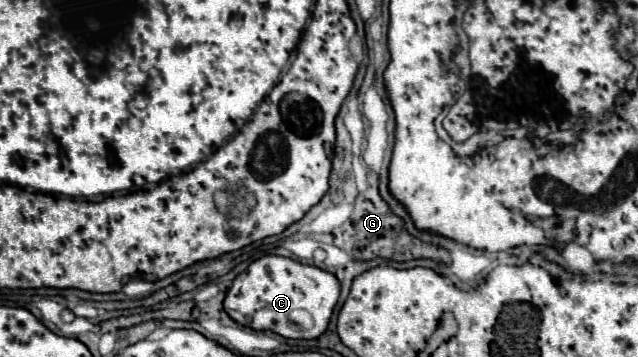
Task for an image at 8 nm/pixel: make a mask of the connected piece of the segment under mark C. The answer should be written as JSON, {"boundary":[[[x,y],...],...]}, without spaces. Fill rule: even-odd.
{"boundary":[[[270,254],[236,276],[226,294],[224,310],[232,320],[254,330],[270,330],[284,338],[318,338],[328,328],[338,294],[340,282],[334,274]]]}

